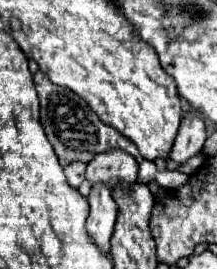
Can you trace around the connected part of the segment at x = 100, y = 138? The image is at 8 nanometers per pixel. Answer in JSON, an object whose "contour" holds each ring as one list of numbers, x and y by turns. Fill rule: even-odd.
{"contour":[[37,72,33,78,35,78,37,92,39,92,39,102,41,102,41,126,45,128,45,134,47,134,49,142,53,144,61,166,67,166,75,160,89,162,93,158,89,154,99,154,99,152,109,150,109,148,121,148,121,150,129,152,139,162,139,182,149,184,149,182,159,180,159,176,157,176,159,170,155,168,155,164,141,158,137,146,129,138,119,134,115,128,103,124,99,120,99,116,87,106,87,102,83,98,79,98,75,92,71,92,67,88,55,86,43,72]]}

